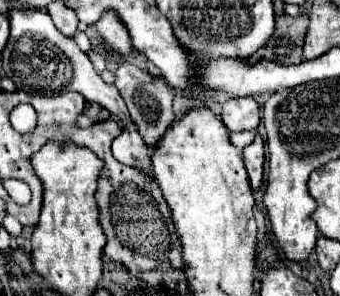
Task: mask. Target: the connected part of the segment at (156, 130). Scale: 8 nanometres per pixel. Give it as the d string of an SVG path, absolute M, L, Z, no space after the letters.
M124 62L116 70L116 88L120 90L124 102L130 110L130 116L132 116L134 124L138 126L140 136L144 138L144 142L148 146L154 146L160 140L160 134L164 134L168 124L172 124L172 120L174 120L172 88L162 78L154 78L150 73L134 68L130 62Z

